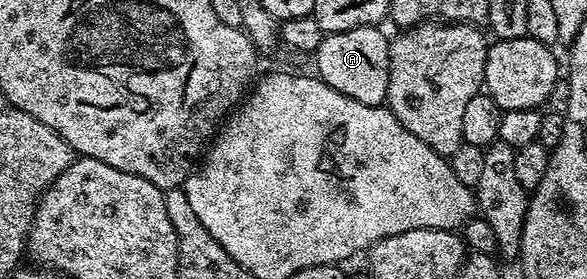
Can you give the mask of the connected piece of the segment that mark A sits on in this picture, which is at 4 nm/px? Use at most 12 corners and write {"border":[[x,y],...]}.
{"border":[[325,34],[315,74],[371,107],[387,100],[389,36]]}

